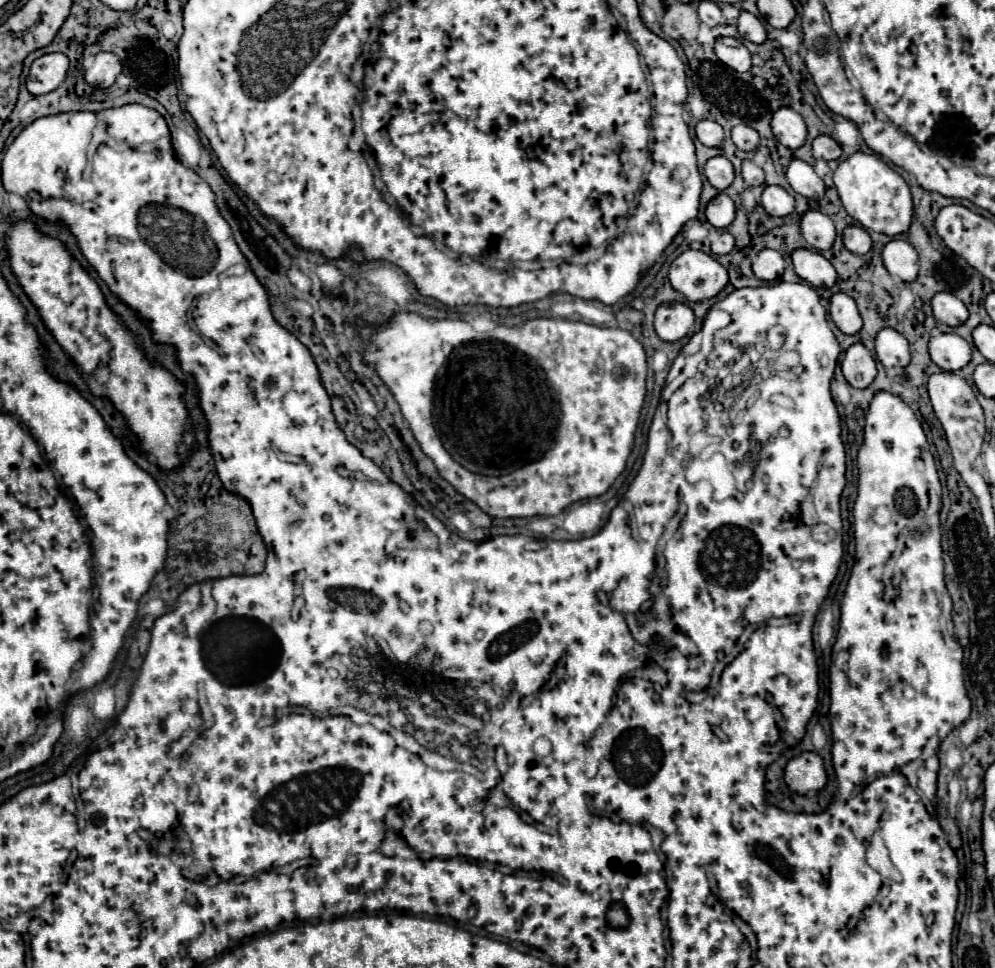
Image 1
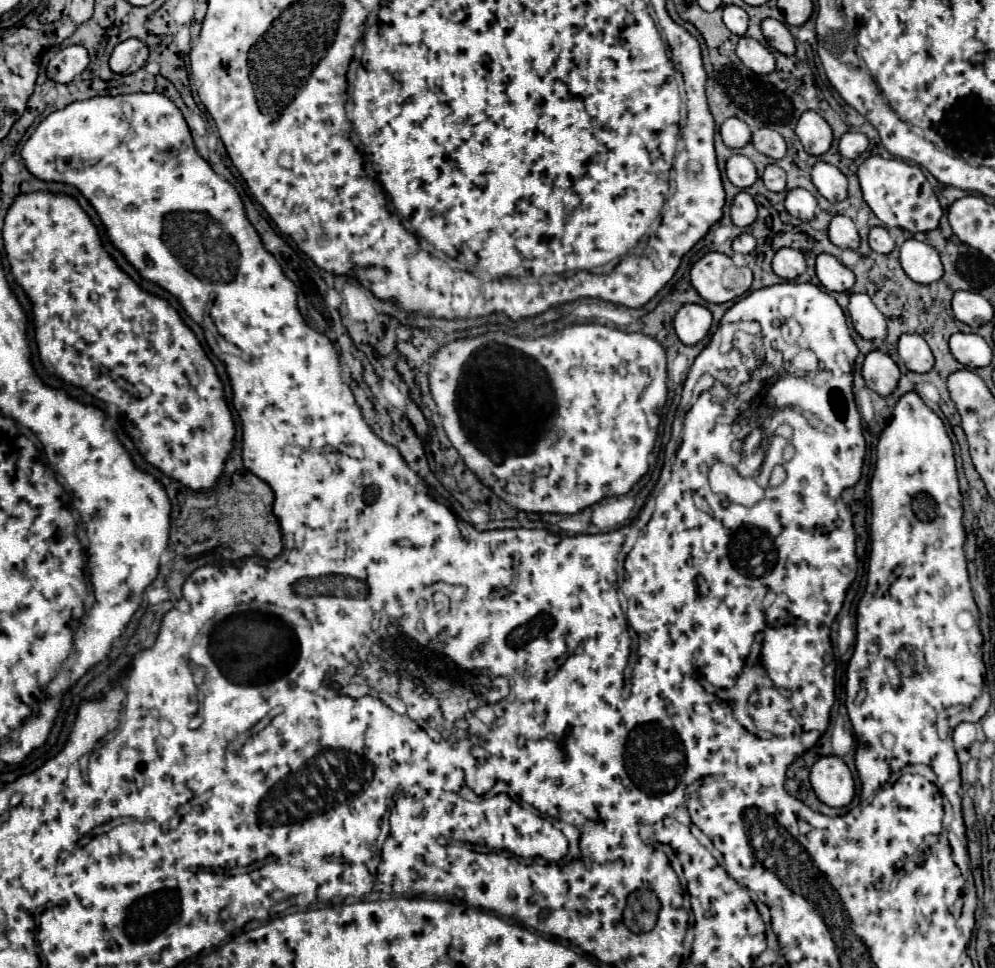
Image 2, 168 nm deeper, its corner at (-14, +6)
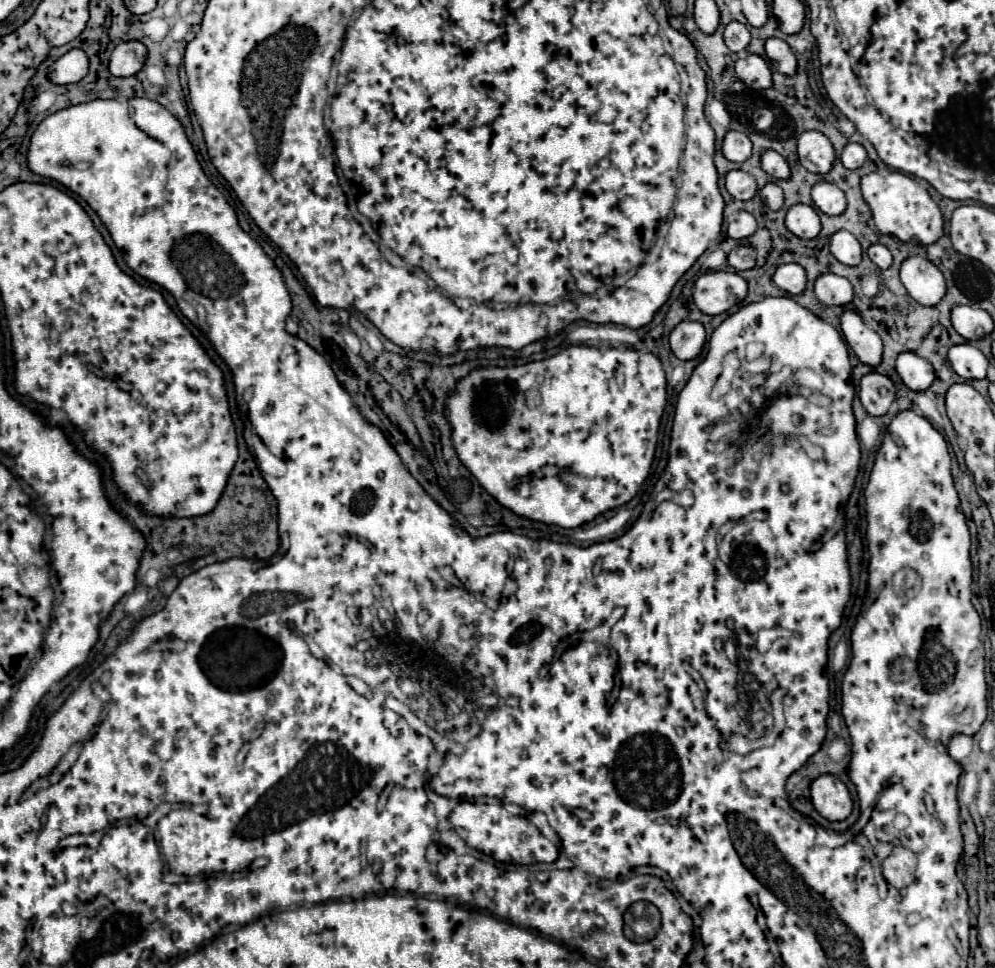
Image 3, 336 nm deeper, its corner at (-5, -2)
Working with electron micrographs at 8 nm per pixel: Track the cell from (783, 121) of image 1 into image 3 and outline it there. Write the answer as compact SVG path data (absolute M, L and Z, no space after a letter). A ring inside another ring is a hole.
M817 130L803 132L797 140L797 156L803 168L815 174L825 174L831 170L835 160L835 150L829 138Z

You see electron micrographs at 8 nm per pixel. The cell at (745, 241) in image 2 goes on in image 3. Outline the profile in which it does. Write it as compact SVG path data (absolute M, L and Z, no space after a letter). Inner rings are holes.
M737 246L727 254L727 262L735 270L749 270L755 266L755 250L751 246Z

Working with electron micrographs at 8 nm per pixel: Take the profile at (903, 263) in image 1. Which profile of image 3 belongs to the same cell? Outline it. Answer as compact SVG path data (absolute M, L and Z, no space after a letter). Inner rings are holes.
M923 256L905 258L899 276L911 298L923 306L935 306L945 296L945 278L941 270Z

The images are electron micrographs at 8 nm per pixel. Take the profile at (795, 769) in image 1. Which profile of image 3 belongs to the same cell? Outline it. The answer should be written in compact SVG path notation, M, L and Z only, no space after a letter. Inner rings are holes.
M821 774L811 782L811 802L827 820L845 820L853 810L847 786L833 774Z

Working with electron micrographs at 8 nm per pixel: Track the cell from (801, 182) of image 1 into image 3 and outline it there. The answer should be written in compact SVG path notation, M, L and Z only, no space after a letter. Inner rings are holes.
M817 182L811 188L811 198L813 198L815 206L829 216L837 216L837 214L845 212L845 208L847 208L843 190L839 190L831 182Z

